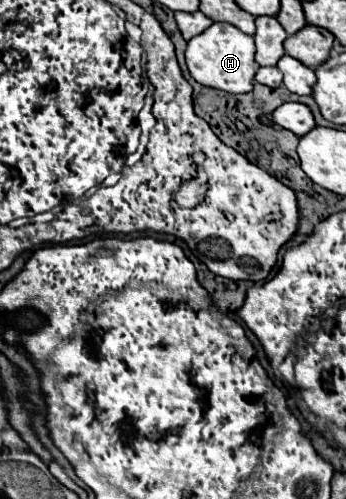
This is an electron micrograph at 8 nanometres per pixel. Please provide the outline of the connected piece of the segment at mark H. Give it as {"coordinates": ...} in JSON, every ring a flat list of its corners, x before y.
{"coordinates":[[213,23,207,31,193,37,187,43,187,67,191,77,205,85,227,93,249,93,253,91,255,83,255,47,253,37,245,35,233,25,227,23]]}

